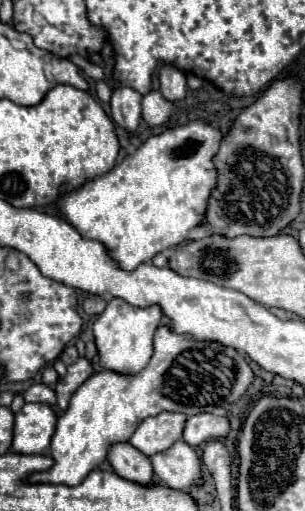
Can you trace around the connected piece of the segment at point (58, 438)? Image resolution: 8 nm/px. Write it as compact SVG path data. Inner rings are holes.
M162 326L156 330L150 364L142 372L136 376L122 376L102 370L74 392L68 410L56 422L50 442L50 456L54 458L52 468L30 474L26 482L62 482L66 486L76 486L106 460L108 448L116 442L126 442L144 418L158 416L160 412L194 416L234 404L248 390L252 380L254 372L246 356L238 354L234 348L224 348L216 342L198 342Z

